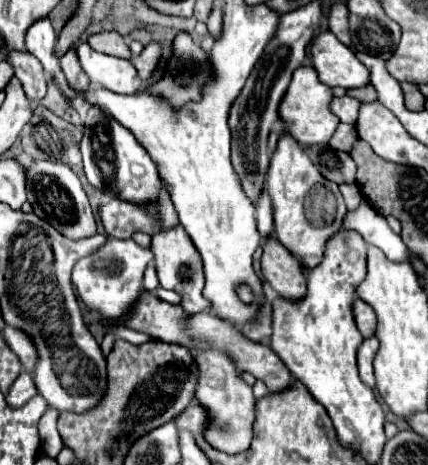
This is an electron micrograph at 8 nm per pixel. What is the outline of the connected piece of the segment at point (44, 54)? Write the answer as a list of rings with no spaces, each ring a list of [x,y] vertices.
[[[43,17],[43,19],[37,19],[35,23],[31,23],[31,27],[27,29],[25,33],[25,47],[29,53],[33,53],[43,69],[51,75],[51,77],[57,77],[59,81],[59,89],[63,91],[63,95],[67,99],[75,97],[77,93],[67,85],[63,73],[61,73],[61,67],[59,67],[59,61],[55,59],[55,31],[51,27],[51,21],[49,17]]]

